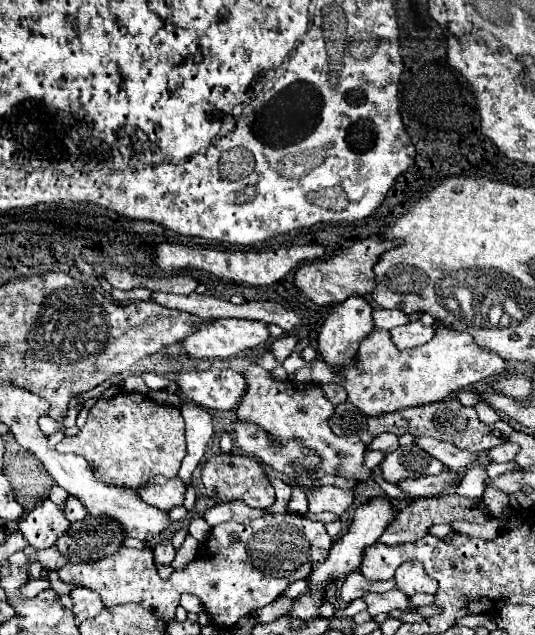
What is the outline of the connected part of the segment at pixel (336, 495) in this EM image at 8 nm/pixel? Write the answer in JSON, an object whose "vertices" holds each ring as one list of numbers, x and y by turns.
{"vertices":[[320,486,308,490,308,512,320,514,320,512,334,512,338,516,344,514,355,498,353,490,343,490,334,486]]}

